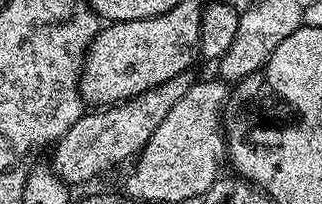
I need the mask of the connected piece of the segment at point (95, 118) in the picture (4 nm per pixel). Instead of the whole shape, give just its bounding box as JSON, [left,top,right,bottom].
[52,72,192,186]

